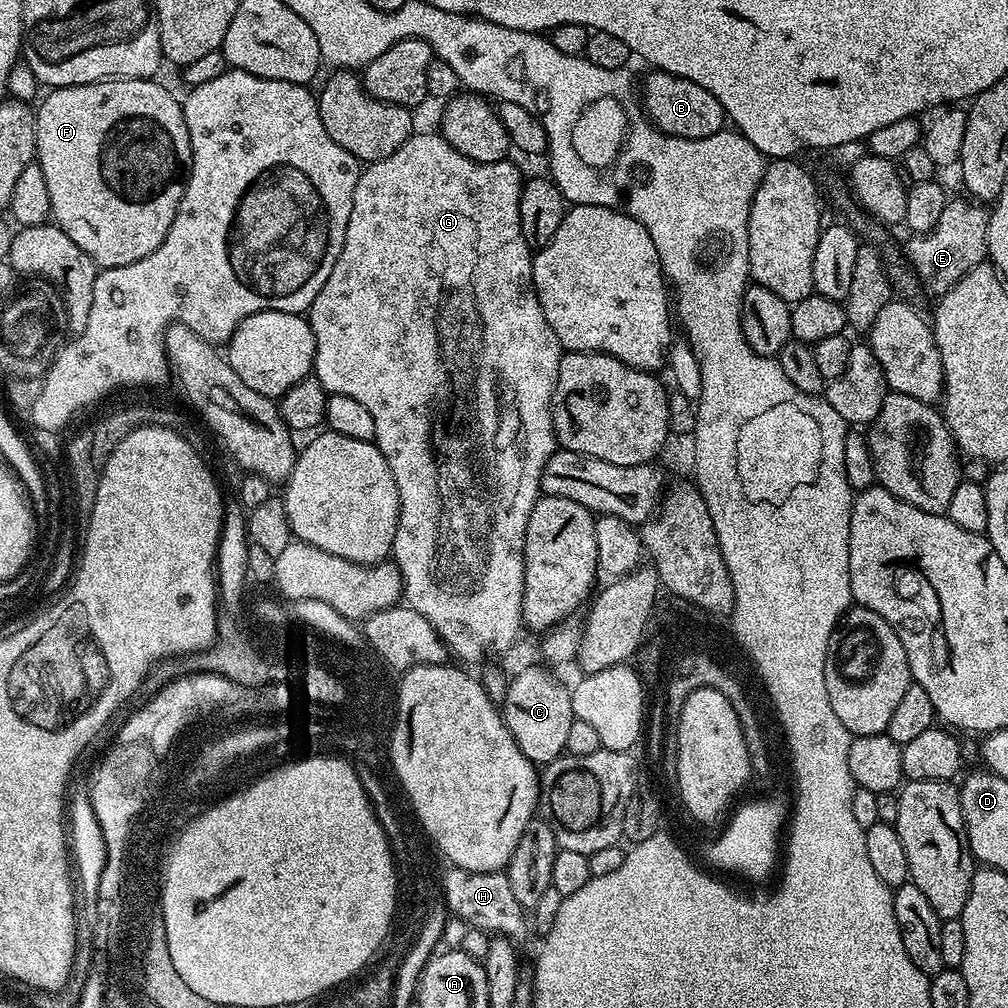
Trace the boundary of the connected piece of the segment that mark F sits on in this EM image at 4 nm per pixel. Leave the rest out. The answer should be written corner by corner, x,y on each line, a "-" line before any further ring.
155,79
146,80
100,80
96,84
79,84
69,88
53,88
39,101
36,108
36,160
42,174
46,178
46,190
50,190
52,203
51,219
63,230
101,269
126,266
130,262
138,262
146,258
146,254
154,254
158,246
166,238
170,226
176,217
178,206
182,202
184,185
188,183
188,170
192,166
192,151
190,150
190,134
186,130
184,110
179,99
175,100

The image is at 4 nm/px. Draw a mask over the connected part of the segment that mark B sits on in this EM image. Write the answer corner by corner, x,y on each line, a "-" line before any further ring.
652,70
649,73
644,84
642,80
642,107
645,116
661,132
678,138
706,138
725,127
724,108
710,90
702,90
698,82
678,78
669,72

